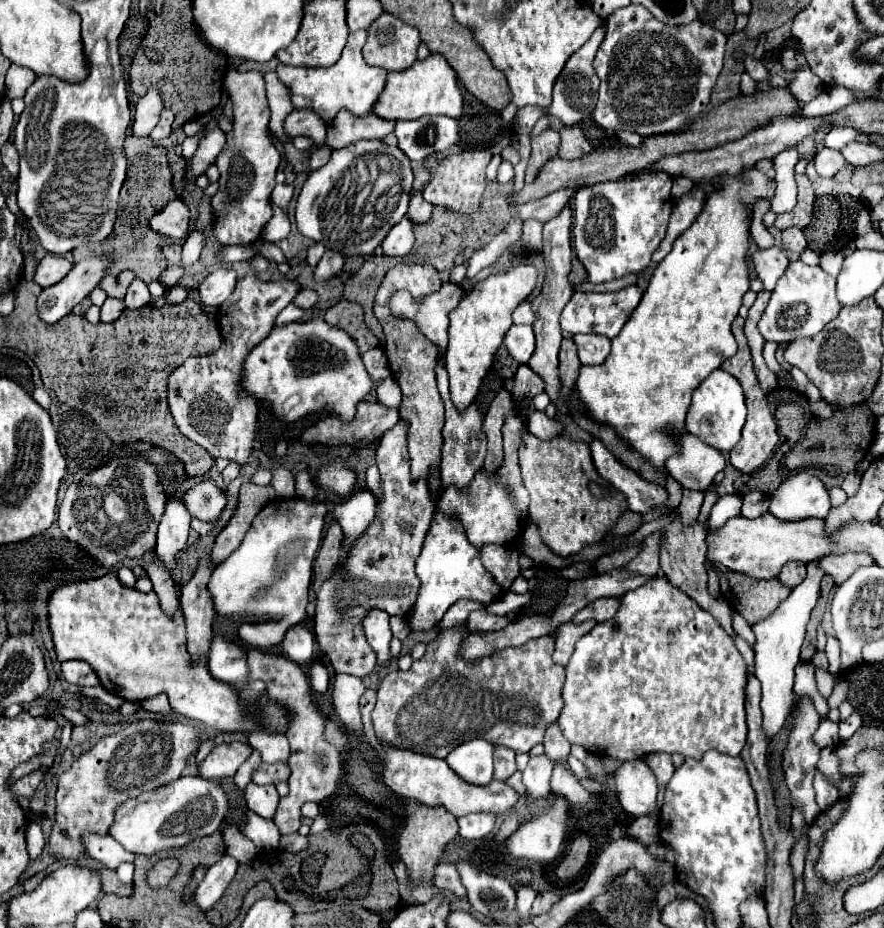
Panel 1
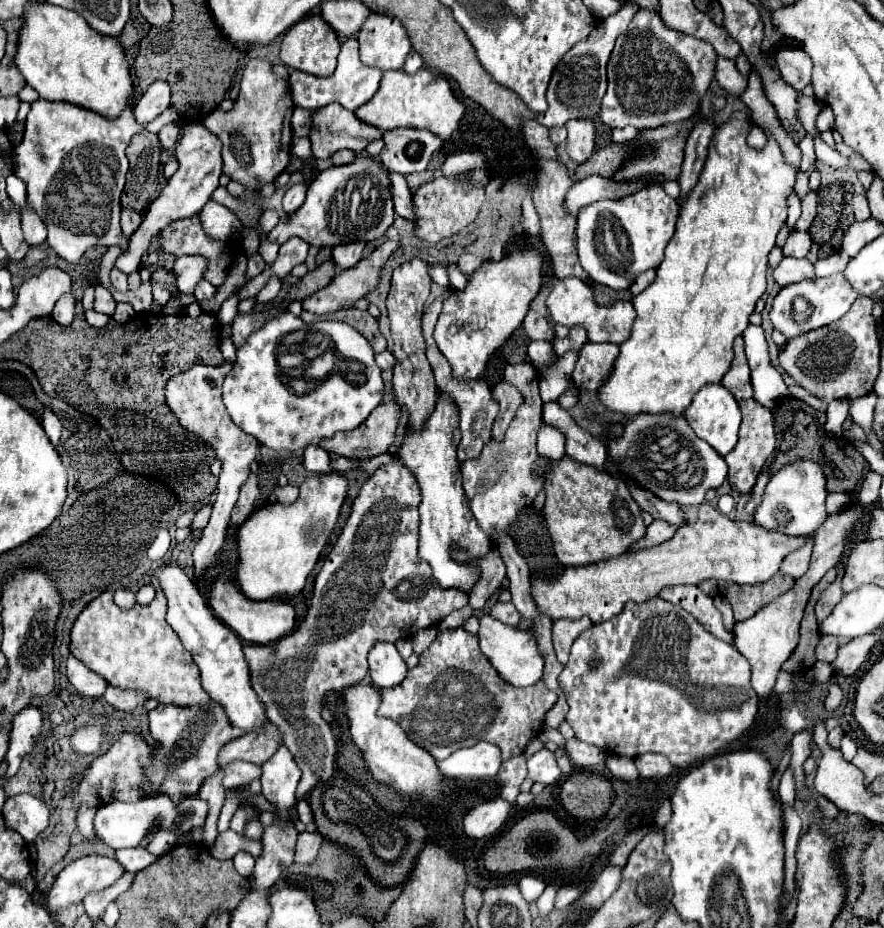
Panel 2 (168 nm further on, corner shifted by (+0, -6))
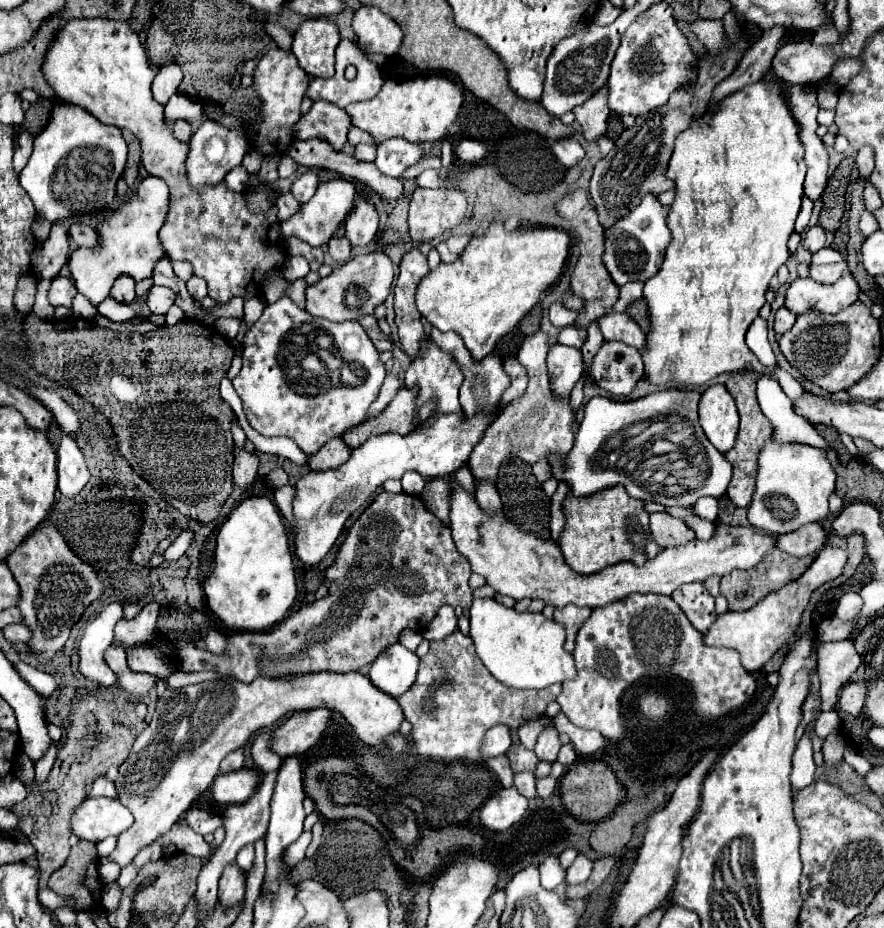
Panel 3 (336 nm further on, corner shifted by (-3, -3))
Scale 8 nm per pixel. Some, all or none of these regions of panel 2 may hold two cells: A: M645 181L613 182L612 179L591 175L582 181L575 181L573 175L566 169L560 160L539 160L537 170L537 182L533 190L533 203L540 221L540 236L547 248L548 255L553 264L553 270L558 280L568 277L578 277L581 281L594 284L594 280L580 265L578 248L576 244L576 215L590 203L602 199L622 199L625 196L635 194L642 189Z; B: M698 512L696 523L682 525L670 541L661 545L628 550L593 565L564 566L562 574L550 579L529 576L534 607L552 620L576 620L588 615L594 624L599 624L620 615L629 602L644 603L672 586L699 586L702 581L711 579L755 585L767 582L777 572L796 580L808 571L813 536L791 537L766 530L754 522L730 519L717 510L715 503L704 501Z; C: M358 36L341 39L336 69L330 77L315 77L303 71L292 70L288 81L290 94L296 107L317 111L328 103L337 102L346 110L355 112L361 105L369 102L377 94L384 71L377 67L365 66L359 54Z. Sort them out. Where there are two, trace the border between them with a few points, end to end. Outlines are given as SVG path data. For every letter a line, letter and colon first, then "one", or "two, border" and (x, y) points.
A: two, border (575, 181), (569, 187), (563, 204), (564, 208), (575, 216)
B: two, border (806, 536), (804, 544), (791, 551), (780, 562), (780, 571)
C: one

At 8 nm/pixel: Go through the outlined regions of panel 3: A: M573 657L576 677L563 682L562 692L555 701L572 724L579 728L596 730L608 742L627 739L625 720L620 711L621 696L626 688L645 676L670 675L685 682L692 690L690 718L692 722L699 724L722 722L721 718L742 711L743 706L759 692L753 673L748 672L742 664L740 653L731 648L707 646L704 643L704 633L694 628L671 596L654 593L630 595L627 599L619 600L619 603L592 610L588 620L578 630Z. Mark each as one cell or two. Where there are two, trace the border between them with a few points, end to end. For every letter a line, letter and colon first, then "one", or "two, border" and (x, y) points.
A: one

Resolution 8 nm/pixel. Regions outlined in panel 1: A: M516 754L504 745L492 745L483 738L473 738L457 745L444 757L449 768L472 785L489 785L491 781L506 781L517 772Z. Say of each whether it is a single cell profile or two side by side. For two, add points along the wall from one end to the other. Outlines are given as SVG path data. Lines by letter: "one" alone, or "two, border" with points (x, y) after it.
A: two, border (494, 746), (492, 750), (494, 779)

